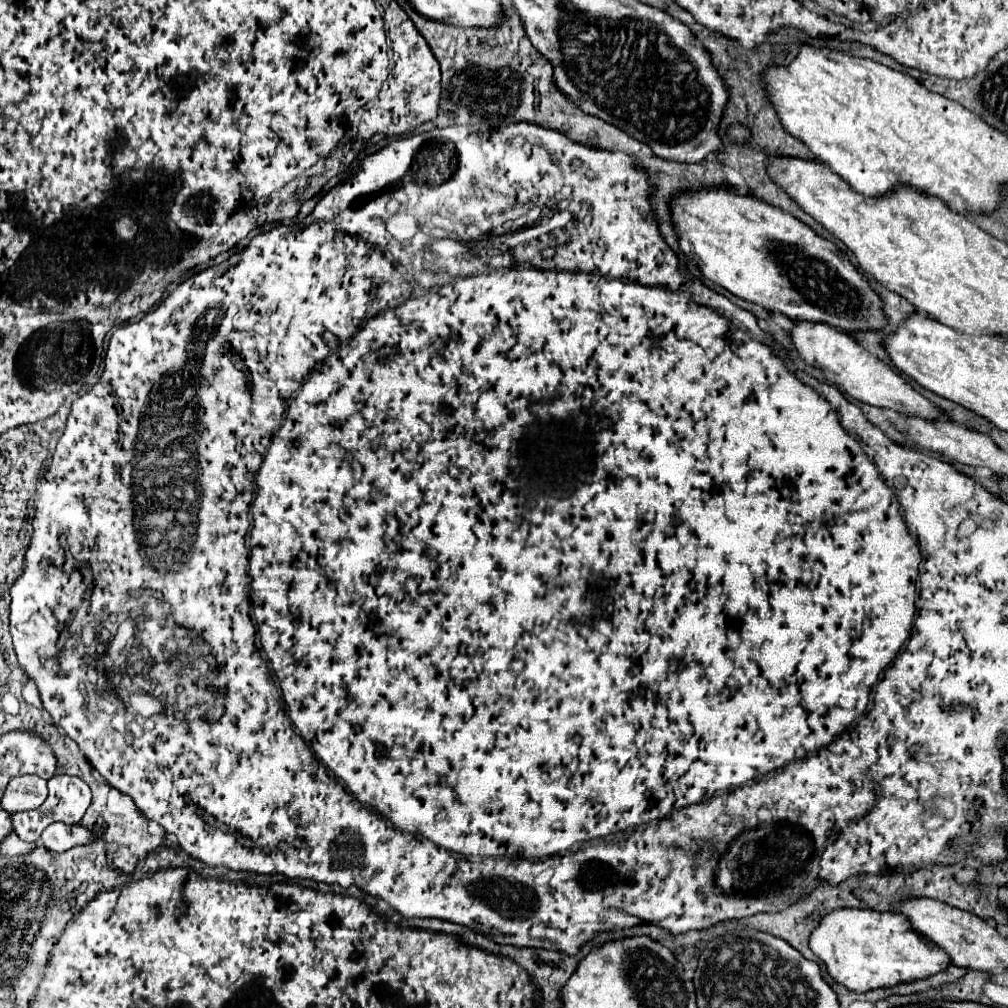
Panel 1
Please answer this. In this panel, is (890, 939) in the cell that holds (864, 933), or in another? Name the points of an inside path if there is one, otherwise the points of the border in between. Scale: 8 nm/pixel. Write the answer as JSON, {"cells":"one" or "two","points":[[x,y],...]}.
{"cells":"one","points":[[892,945]]}

